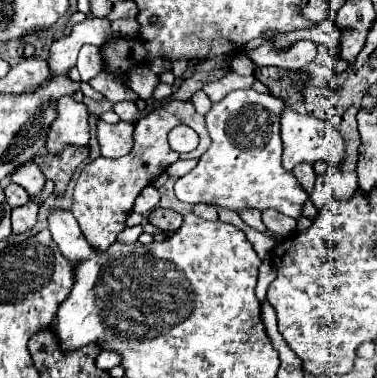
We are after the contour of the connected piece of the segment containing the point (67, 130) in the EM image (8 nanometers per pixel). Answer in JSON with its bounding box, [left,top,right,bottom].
[46,96,90,152]

